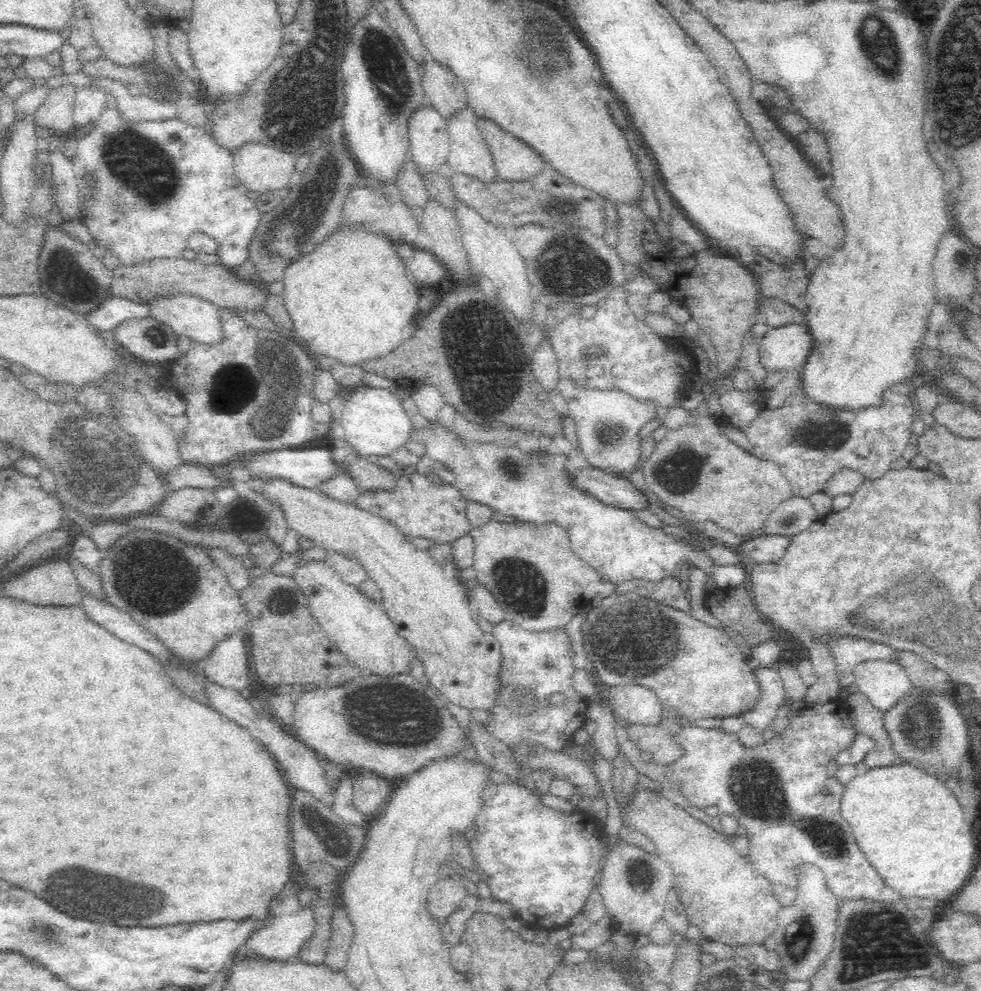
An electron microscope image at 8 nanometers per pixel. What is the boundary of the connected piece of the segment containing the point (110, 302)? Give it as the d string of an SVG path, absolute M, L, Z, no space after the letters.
M112 296L99 309L91 312L85 320L94 328L113 330L128 319L145 319L149 316L147 303L134 302L122 296Z

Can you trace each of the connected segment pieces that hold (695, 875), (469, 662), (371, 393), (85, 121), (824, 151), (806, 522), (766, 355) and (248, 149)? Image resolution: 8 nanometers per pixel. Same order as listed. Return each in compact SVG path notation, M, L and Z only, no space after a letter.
M639 783L634 784L628 796L616 797L616 801L619 805L622 827L648 838L656 846L658 858L664 860L672 870L676 878L672 890L685 907L690 924L698 926L705 938L722 939L723 942L734 945L744 942L763 942L766 936L775 932L776 912L780 904L770 894L770 884L762 876L756 876L748 858L740 858L718 832L706 826L708 824L706 820L700 820L698 815L681 801L670 800L656 791L643 788Z
M269 480L266 481L266 484L259 484L259 486L266 486L266 488L261 488L260 490L266 499L269 499L271 502L278 501L278 503L282 505L282 509L284 509L284 514L286 515L289 528L290 530L296 532L298 538L308 538L308 540L312 540L314 544L324 548L326 551L341 552L342 554L355 554L355 556L360 559L360 562L366 569L369 578L374 580L374 582L378 584L380 590L382 591L382 607L385 610L385 613L388 615L388 618L392 620L392 622L396 622L396 630L398 630L398 634L402 635L404 638L407 638L407 641L414 648L413 653L417 653L418 659L422 660L422 663L424 663L426 676L433 684L433 689L436 690L439 694L442 692L440 695L444 699L448 699L450 702L452 702L452 704L458 704L458 706L462 706L462 708L466 708L466 710L484 710L484 712L489 712L491 715L495 715L497 713L496 708L504 708L506 705L508 705L508 708L513 708L509 709L508 711L510 711L510 713L512 713L516 719L527 719L534 713L537 713L537 694L534 691L530 691L528 686L522 686L520 682L513 683L512 681L508 681L508 679L503 678L503 674L506 672L506 668L503 668L504 657L502 654L501 643L496 640L493 633L489 631L489 628L485 627L485 625L477 619L475 610L473 609L467 594L467 584L461 581L458 576L453 576L450 579L444 577L444 570L442 569L442 566L434 561L426 550L423 551L422 549L418 549L417 547L413 546L407 539L405 539L406 536L400 532L400 529L397 526L386 523L382 521L382 519L372 517L370 514L367 514L358 508L353 508L351 504L348 504L348 502L335 502L334 500L328 498L328 496L324 496L310 489L306 490L305 488L296 488L296 486L288 484L288 482L272 482L272 480Z
M356 388L356 392L344 402L344 407L335 417L339 427L344 429L344 439L359 455L385 456L398 446L412 445L415 423L406 416L402 404L390 390L382 388Z
M77 87L73 108L73 124L75 128L88 129L100 118L104 110L104 92L98 88Z
M809 127L795 137L799 150L820 176L830 175L831 156L824 135Z
M794 496L766 516L761 534L791 537L804 532L817 518L819 516L808 499Z
M805 323L771 328L758 343L761 364L768 372L803 369L814 350L813 334Z
M246 144L234 152L235 174L247 192L266 194L288 184L294 174L294 160L290 154L270 150L262 144Z

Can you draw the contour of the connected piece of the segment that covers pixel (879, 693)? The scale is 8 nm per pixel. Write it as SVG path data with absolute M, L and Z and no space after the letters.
M866 660L858 663L853 673L858 692L882 712L890 710L912 685L895 660Z

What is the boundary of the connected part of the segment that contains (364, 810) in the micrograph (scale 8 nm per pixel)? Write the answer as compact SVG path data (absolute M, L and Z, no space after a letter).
M356 771L352 775L351 787L353 805L367 819L372 819L378 806L389 800L393 793L390 780L374 772Z

